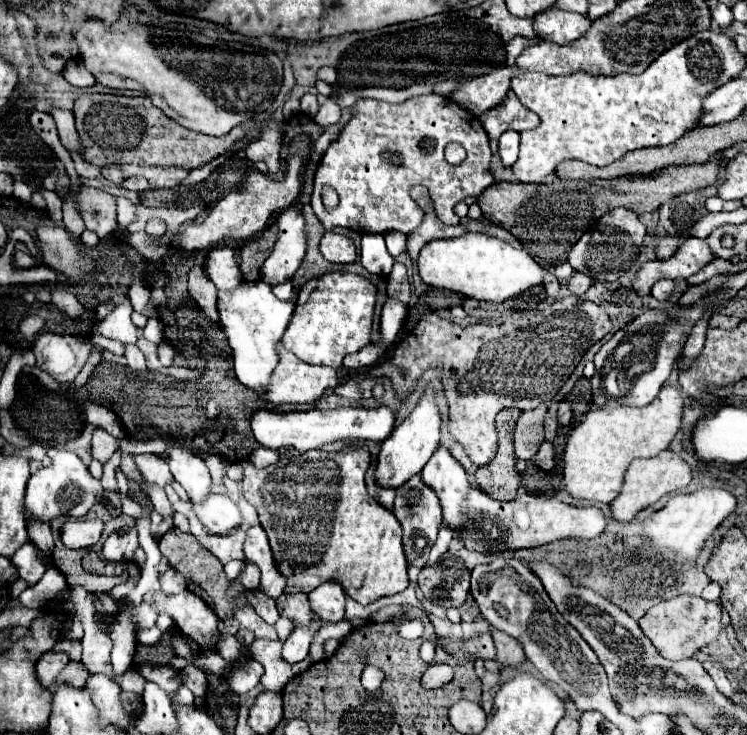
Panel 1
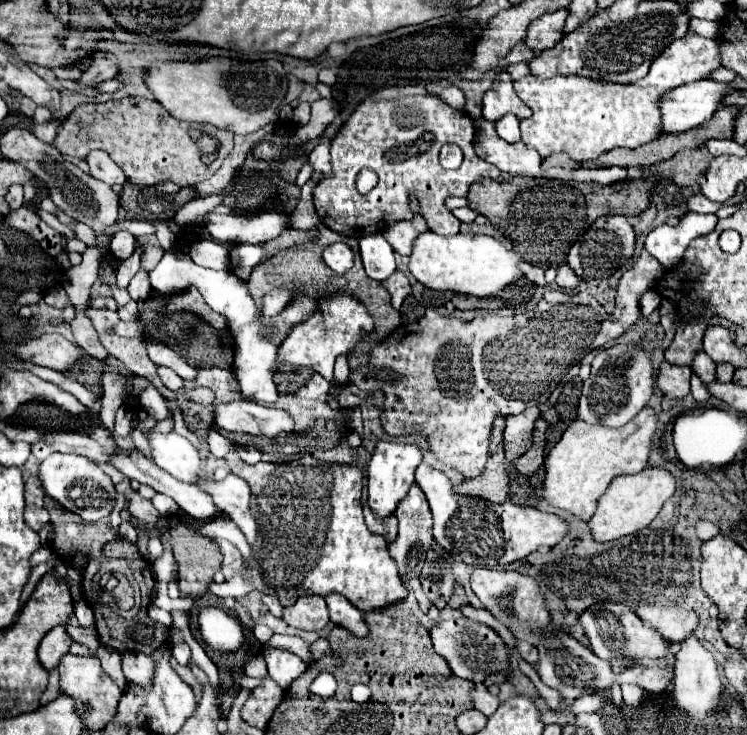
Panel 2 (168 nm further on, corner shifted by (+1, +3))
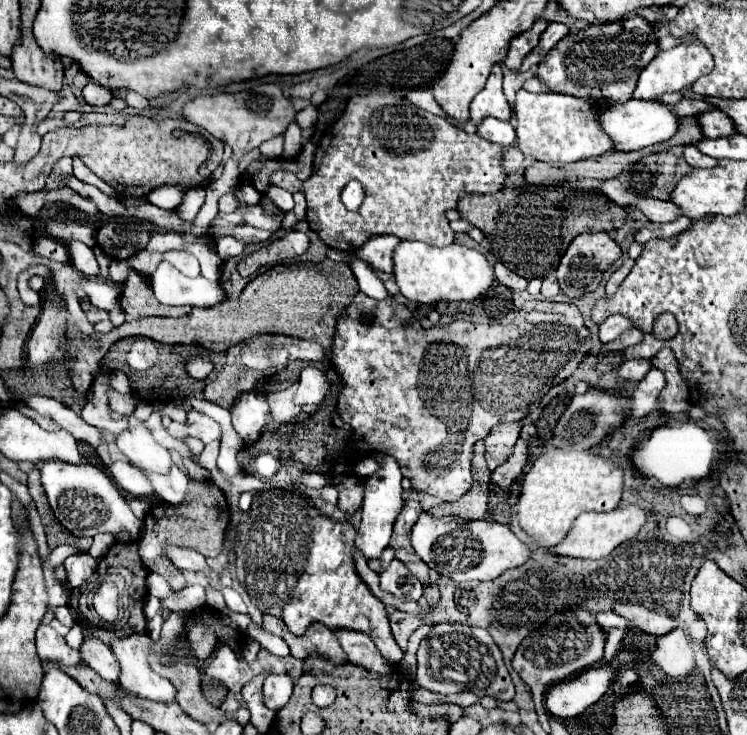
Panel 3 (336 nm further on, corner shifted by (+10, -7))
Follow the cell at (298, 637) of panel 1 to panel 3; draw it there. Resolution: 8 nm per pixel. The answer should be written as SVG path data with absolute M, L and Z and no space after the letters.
M270 674L264 680L264 704L270 710L280 710L292 696L294 680L290 674Z

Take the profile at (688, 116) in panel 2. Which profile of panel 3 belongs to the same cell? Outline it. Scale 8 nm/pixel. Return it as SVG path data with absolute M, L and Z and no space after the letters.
M628 100L624 104L602 104L600 122L604 132L608 132L608 136L612 136L612 140L616 142L618 150L632 152L670 140L680 126L680 116L674 112L674 106L656 100Z

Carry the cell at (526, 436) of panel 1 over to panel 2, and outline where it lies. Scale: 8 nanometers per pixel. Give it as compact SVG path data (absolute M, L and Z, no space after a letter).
M527 406L521 414L507 416L507 424L503 430L503 446L507 460L519 458L531 448L531 432L537 418L539 418L537 406Z

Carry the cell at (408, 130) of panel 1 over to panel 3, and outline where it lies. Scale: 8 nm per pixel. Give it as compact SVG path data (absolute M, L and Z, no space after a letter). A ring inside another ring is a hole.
M352 96L340 120L326 132L326 136L318 144L312 178L300 182L292 172L278 170L270 176L270 182L291 193L302 190L306 194L306 220L312 228L320 228L314 232L330 248L356 252L366 240L376 234L394 234L402 240L420 240L430 246L448 246L454 240L454 232L448 226L444 212L456 208L458 198L464 194L494 194L502 188L504 172L500 166L500 154L500 146L488 144L480 136L464 134L460 128L448 124L444 118L412 106L402 96ZM352 178L358 178L366 190L366 198L356 212L346 210L340 202L340 192Z

